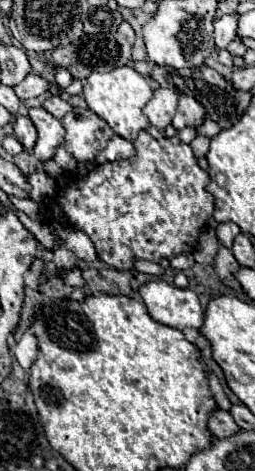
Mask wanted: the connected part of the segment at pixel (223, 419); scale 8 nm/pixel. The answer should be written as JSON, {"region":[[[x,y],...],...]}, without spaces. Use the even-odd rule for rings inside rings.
{"region":[[[215,410],[207,418],[207,428],[215,438],[227,438],[235,432],[239,432],[239,426],[233,422],[231,414],[225,410]]]}

